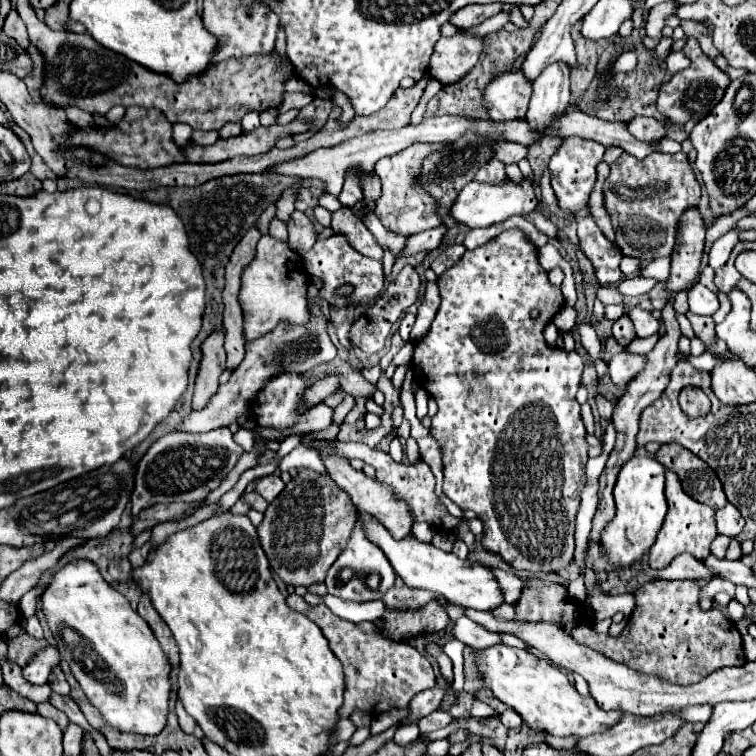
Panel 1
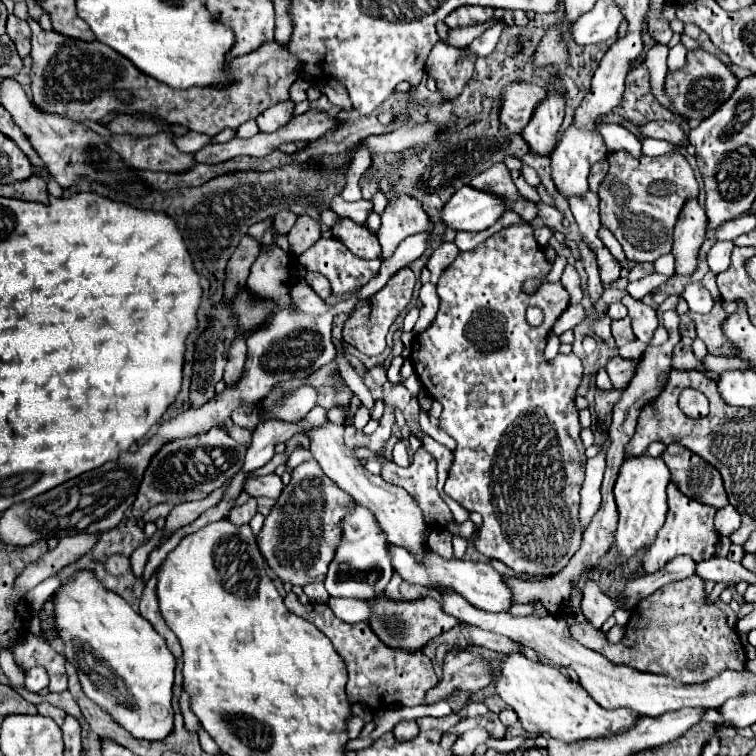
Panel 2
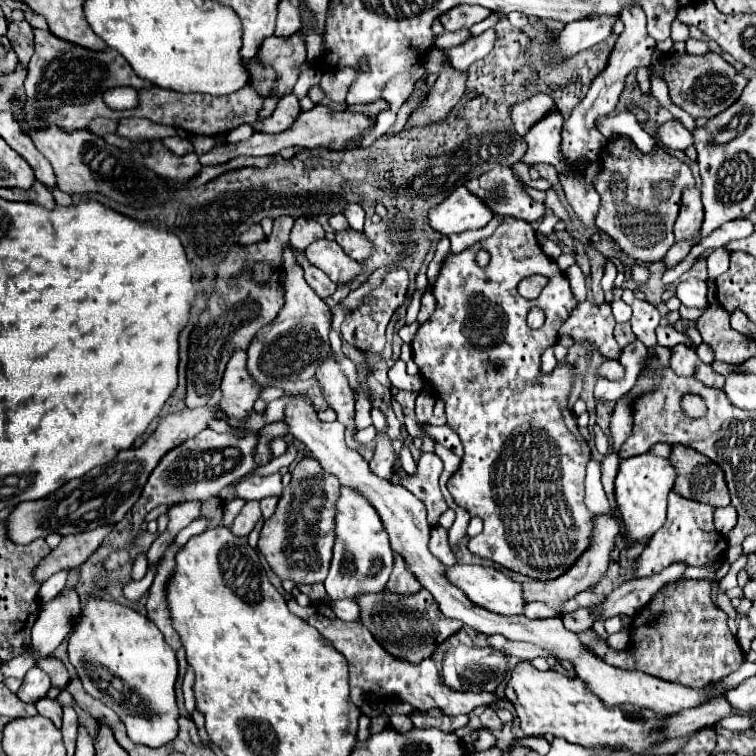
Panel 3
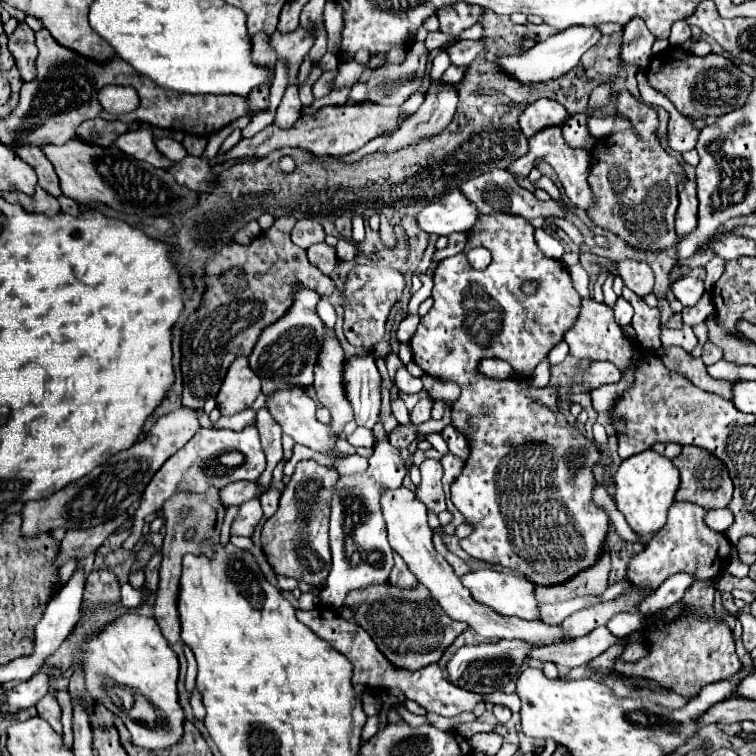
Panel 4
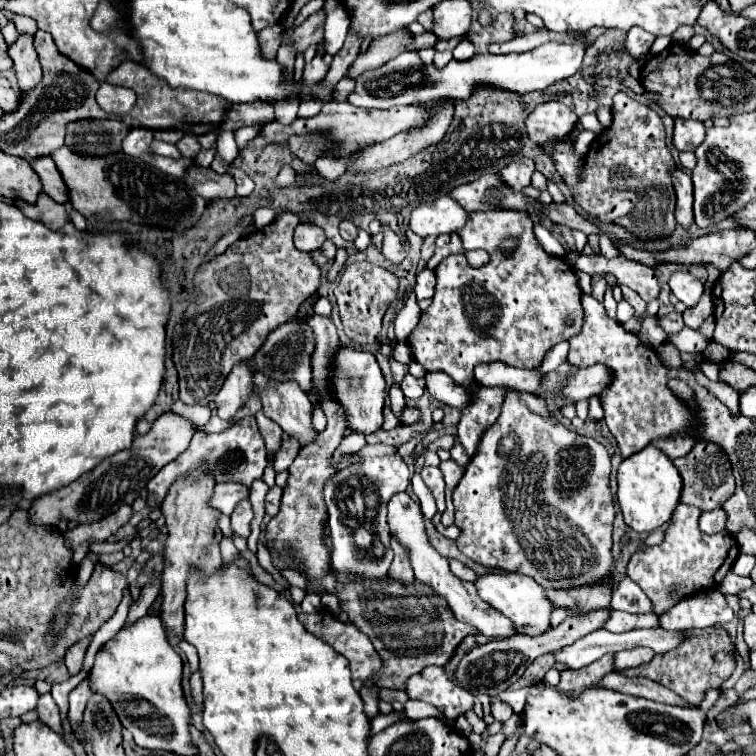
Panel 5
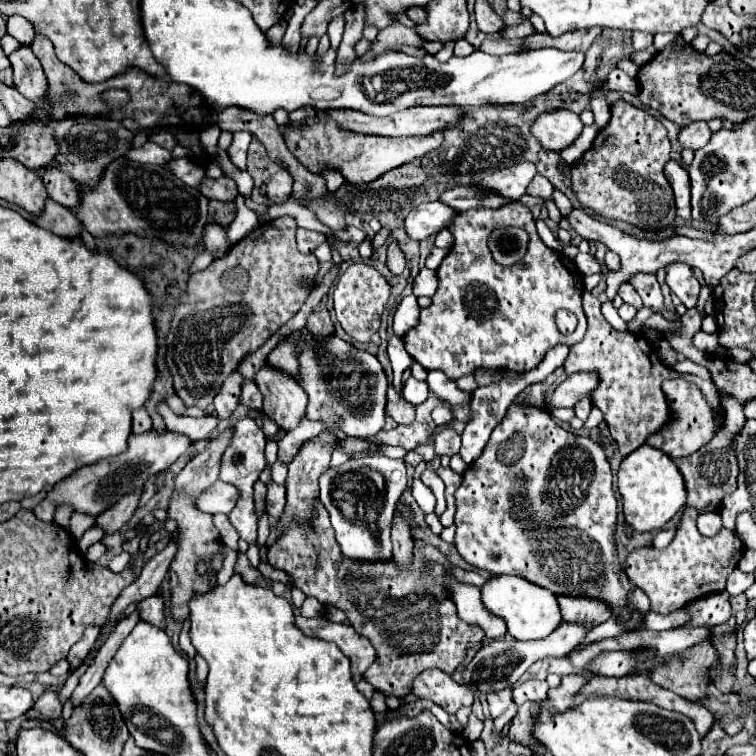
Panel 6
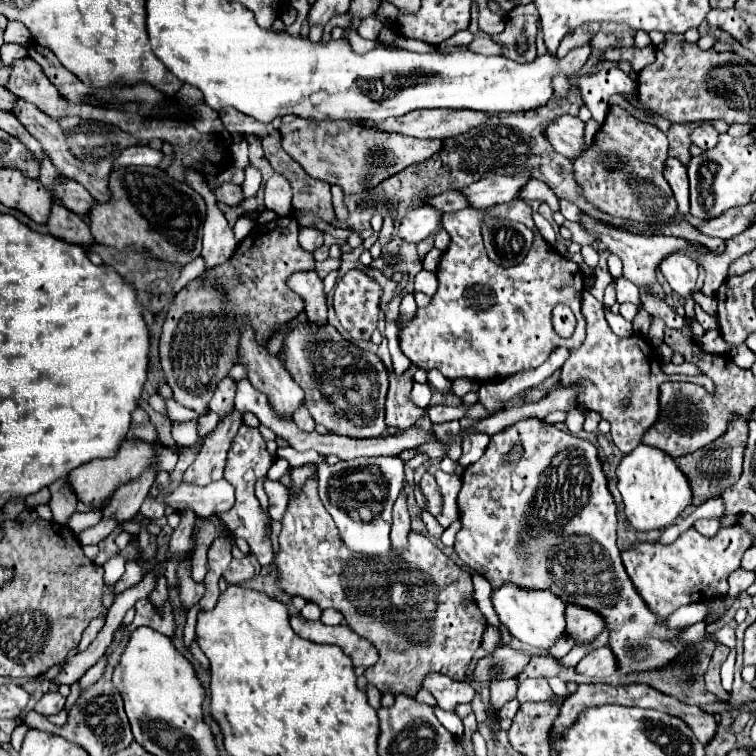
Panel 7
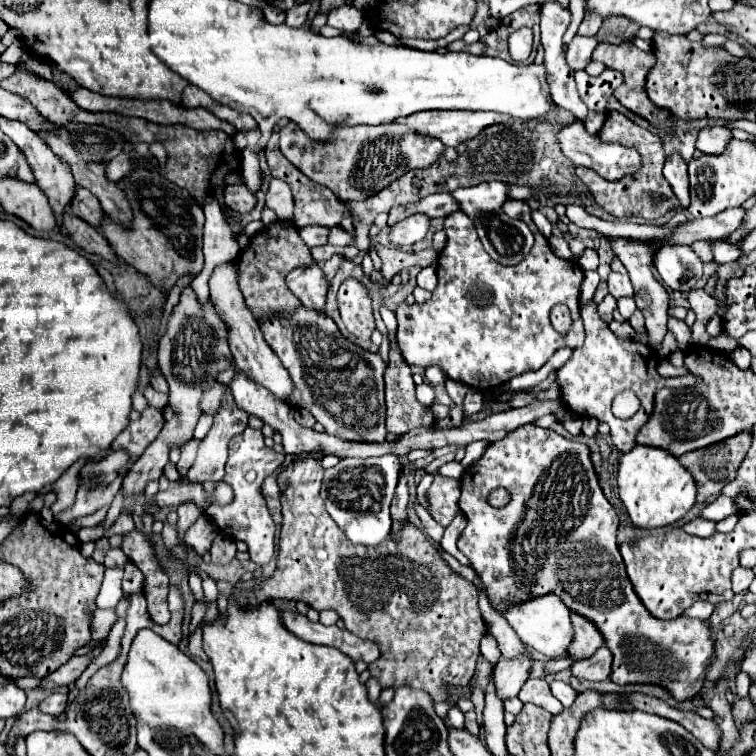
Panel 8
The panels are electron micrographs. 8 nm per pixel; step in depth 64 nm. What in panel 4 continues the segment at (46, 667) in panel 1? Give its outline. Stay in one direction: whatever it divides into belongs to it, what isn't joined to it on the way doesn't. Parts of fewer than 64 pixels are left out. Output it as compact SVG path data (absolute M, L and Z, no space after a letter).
M36 672L30 680L16 684L14 688L8 690L8 698L6 698L6 708L2 712L18 712L22 708L30 708L36 706L38 700L42 700L50 690L48 684L48 676L42 672Z

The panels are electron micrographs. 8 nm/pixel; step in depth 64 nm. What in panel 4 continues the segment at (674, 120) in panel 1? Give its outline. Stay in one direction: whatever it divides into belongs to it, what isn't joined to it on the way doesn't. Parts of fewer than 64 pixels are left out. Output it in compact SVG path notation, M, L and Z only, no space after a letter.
M670 46L664 52L656 54L652 58L652 64L646 68L646 76L650 86L660 90L686 118L722 116L724 112L732 112L744 104L746 94L752 86L752 76L740 72L724 56L708 54L698 58L678 46Z

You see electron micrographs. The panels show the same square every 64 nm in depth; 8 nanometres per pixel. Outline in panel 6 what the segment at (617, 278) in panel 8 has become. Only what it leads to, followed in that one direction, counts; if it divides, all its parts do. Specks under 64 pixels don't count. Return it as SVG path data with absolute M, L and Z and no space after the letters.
M624 282L624 284L620 284L618 294L622 296L622 300L624 300L626 304L632 304L632 306L634 306L634 308L638 308L638 310L644 306L644 304L642 304L642 298L638 296L638 292L636 292L630 284L626 284L626 282Z

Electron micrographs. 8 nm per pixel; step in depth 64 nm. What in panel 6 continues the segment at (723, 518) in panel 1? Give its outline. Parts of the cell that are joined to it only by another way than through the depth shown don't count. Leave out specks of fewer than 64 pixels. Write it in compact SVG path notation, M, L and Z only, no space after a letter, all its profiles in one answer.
M704 512L698 516L698 530L704 536L714 536L722 528L720 512Z

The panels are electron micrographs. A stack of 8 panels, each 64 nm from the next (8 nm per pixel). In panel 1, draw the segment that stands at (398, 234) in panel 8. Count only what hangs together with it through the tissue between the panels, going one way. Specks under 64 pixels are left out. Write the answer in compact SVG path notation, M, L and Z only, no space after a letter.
M506 178L504 182L492 184L492 182L470 182L458 196L452 216L470 228L482 228L496 222L504 222L510 216L516 214L530 214L538 206L538 200L534 200L534 182L530 178L522 178L520 182L514 182Z

